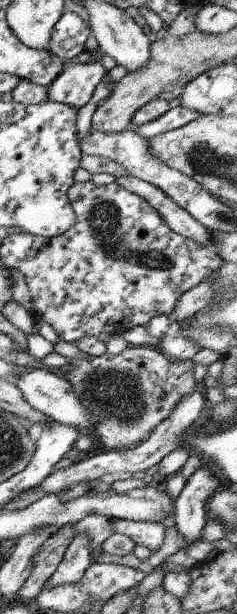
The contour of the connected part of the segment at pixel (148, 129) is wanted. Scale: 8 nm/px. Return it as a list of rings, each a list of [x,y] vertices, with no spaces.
[[[174,102],[170,108],[157,119],[150,121],[148,124],[134,126],[130,124],[130,128],[138,133],[142,138],[149,139],[150,137],[158,136],[159,134],[171,131],[172,129],[181,127],[187,122],[193,121],[201,114],[194,109],[189,109]]]

